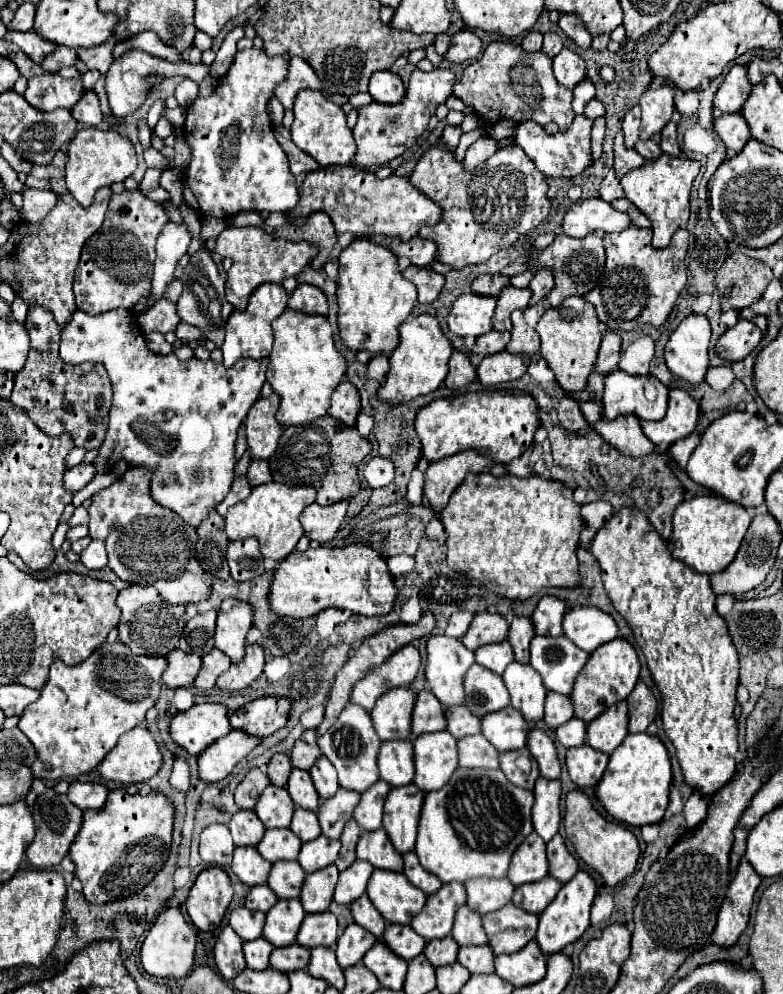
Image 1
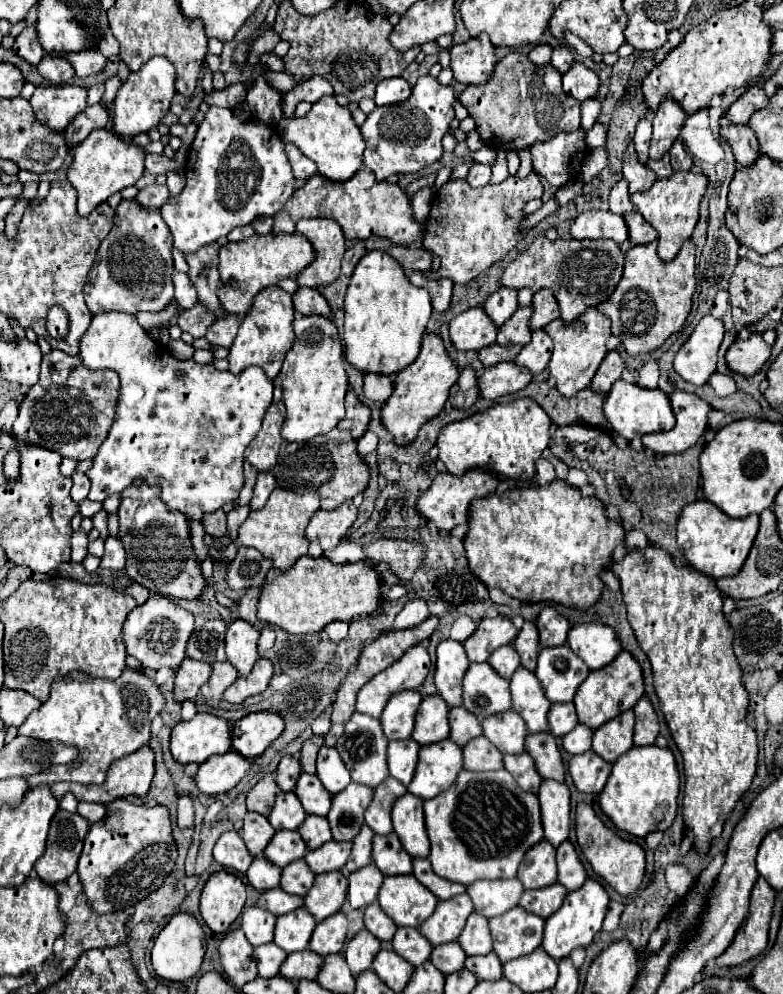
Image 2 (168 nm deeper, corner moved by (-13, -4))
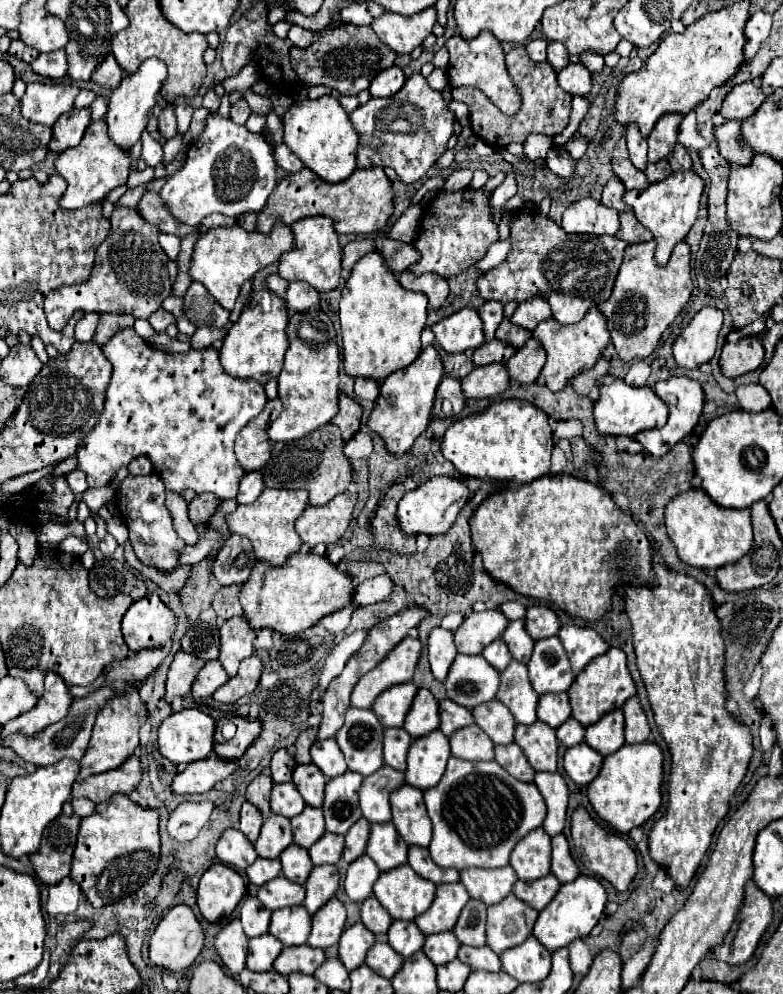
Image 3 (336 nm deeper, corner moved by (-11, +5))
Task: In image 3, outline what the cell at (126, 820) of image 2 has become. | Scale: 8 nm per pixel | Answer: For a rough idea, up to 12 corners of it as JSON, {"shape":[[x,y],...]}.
{"shape":[[114,794],[82,818],[70,878],[94,908],[158,858],[158,810]]}

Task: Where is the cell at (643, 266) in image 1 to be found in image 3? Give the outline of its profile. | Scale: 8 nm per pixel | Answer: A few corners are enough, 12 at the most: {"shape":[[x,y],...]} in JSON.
{"shape":[[630,244],[598,308],[624,362],[650,356],[692,294],[690,246]]}

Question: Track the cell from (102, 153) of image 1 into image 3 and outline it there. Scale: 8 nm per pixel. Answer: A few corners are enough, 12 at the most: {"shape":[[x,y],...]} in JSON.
{"shape":[[104,120],[58,156],[60,208],[100,202],[126,184],[130,156]]}

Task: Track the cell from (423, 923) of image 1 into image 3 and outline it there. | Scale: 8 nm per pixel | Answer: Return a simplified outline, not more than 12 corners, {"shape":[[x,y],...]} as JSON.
{"shape":[[462,882],[440,884],[414,922],[428,936],[454,928],[470,900]]}

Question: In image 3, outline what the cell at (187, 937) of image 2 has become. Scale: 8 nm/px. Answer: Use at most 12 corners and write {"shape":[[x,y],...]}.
{"shape":[[184,904],[170,908],[150,938],[150,960],[186,970],[204,946]]}

